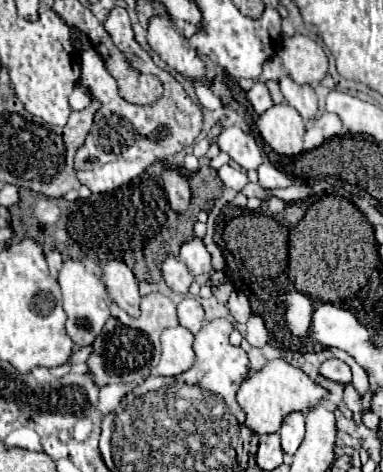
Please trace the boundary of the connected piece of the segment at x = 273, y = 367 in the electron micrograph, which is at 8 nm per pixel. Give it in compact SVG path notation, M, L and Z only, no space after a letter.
M272 360L258 372L254 372L240 388L238 392L238 404L246 412L246 426L256 434L270 434L278 432L282 420L292 412L306 412L308 408L316 406L324 396L328 396L328 390L316 384L308 374L304 374L300 368L284 362L284 360Z

